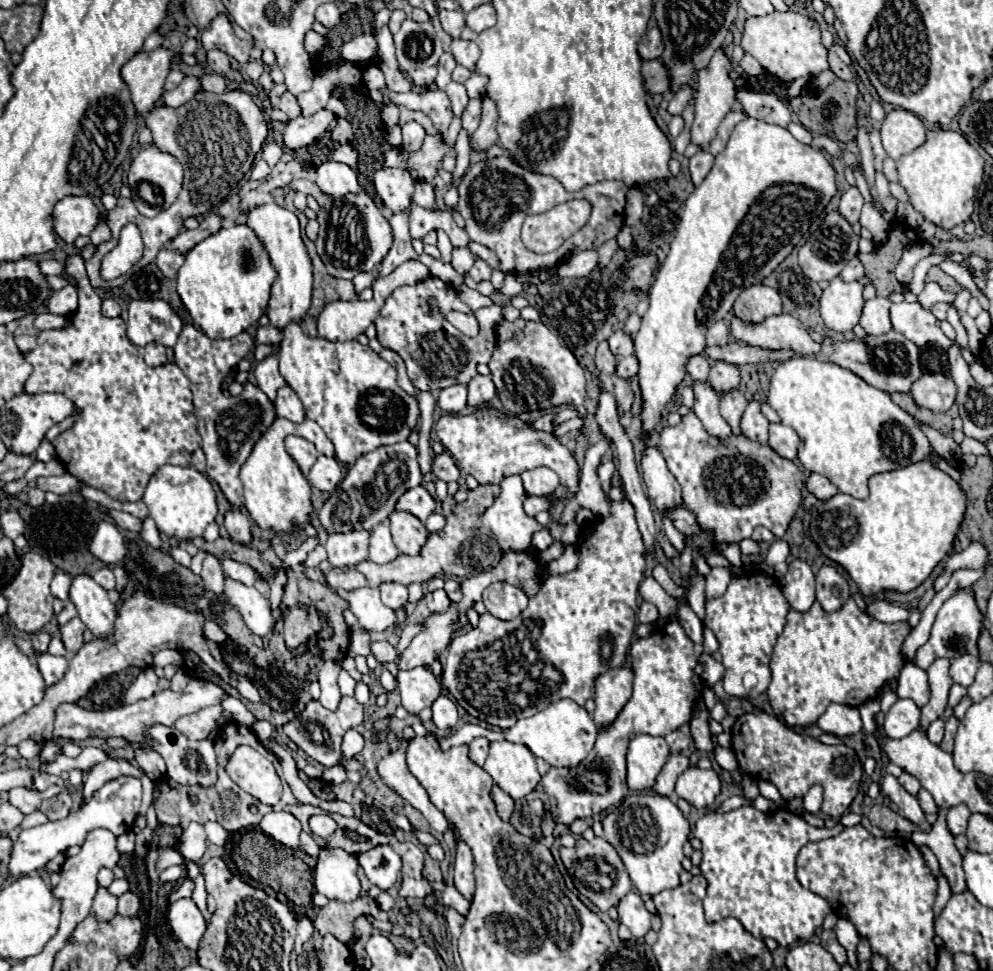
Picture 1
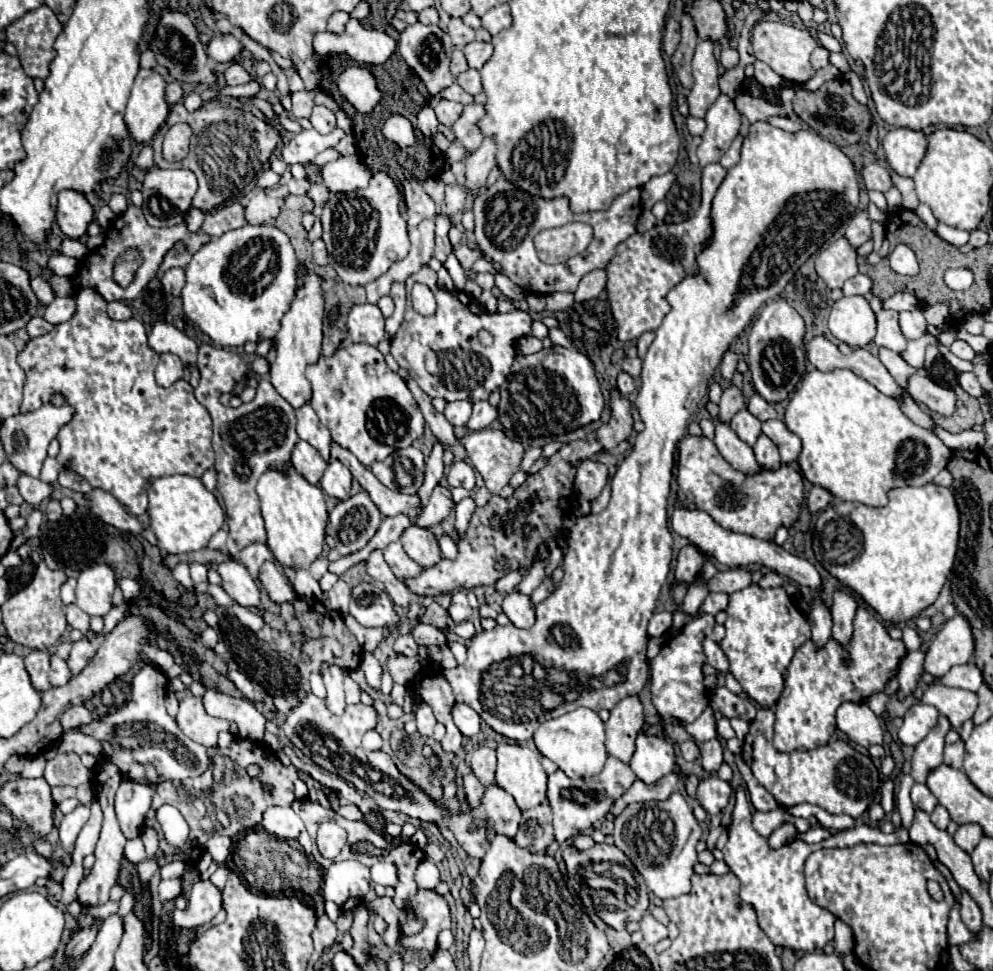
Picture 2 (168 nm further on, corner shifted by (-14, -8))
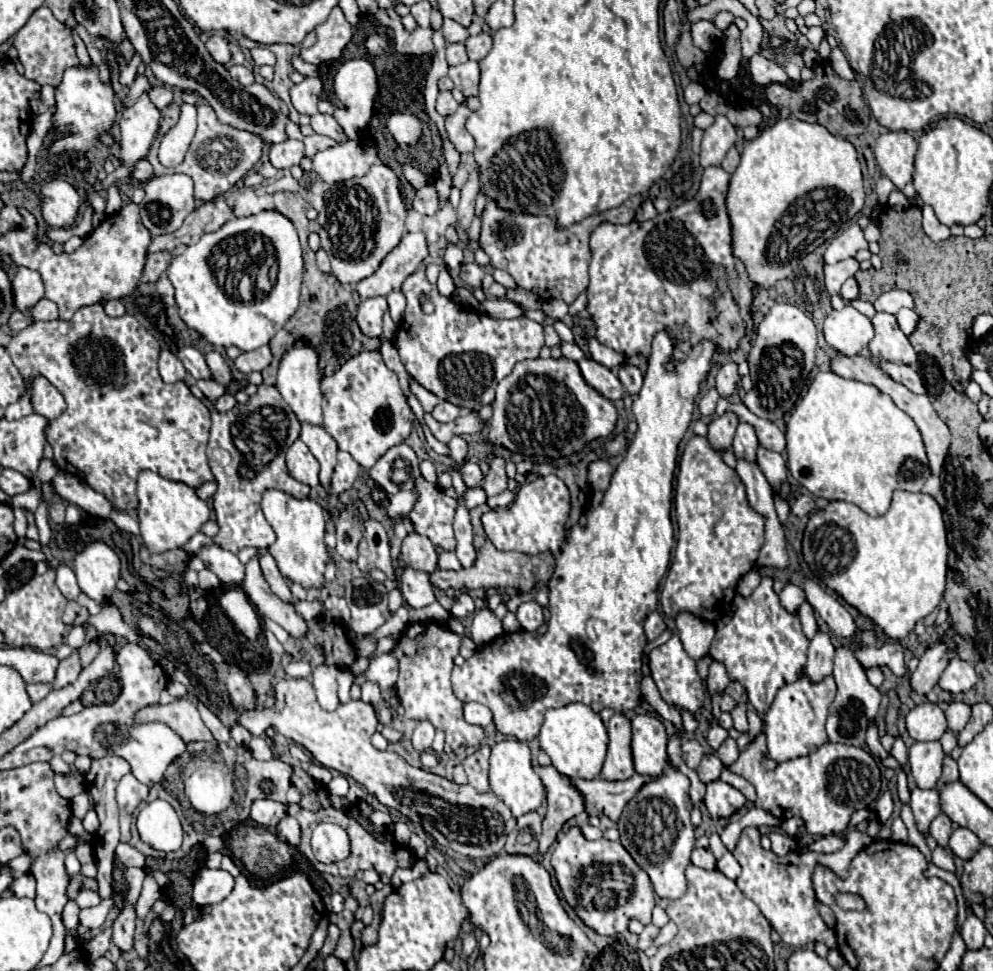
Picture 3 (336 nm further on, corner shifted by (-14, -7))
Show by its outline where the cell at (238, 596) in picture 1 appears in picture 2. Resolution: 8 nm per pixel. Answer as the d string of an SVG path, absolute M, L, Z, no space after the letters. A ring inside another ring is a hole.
M238 560L222 562L218 566L218 574L222 576L222 586L224 586L226 594L232 596L240 606L246 606L246 608L254 606L254 608L262 610L260 588L252 580L252 576L244 564L240 564Z

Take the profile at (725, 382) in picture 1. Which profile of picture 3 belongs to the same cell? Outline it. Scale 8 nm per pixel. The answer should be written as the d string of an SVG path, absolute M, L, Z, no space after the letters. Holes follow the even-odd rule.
M728 411L722 417L714 417L712 423L708 425L708 435L706 435L712 449L716 449L716 451L730 449L736 427L738 427L738 419L736 419L736 415L732 411Z

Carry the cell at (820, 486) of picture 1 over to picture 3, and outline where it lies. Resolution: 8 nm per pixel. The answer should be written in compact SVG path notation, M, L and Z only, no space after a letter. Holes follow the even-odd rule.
M798 495L792 505L790 505L790 513L796 517L804 517L810 515L810 511L814 509L814 499L810 495Z

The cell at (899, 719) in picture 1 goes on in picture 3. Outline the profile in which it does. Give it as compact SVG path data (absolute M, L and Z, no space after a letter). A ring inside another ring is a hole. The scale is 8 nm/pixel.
M926 701L906 715L906 729L916 741L938 741L948 725L940 705Z

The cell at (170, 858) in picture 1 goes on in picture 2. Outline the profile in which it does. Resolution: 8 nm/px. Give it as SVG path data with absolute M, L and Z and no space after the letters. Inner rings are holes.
M174 860L174 862L168 862L160 868L160 874L162 878L180 878L184 874L184 862L182 860Z

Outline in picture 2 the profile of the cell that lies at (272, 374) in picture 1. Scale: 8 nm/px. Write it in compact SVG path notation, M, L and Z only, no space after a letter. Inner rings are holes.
M298 268L296 280L298 280L296 296L280 322L280 332L274 338L276 360L272 362L272 368L270 368L270 384L292 408L300 408L310 400L310 382L306 380L304 370L308 364L312 364L320 356L322 316L324 316L324 296L322 296L320 276L308 268Z

